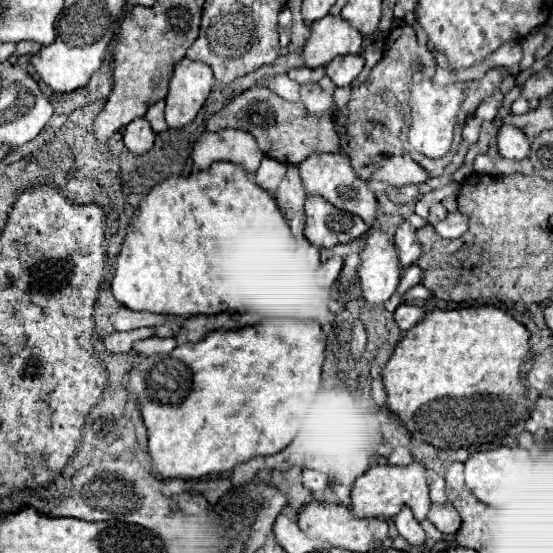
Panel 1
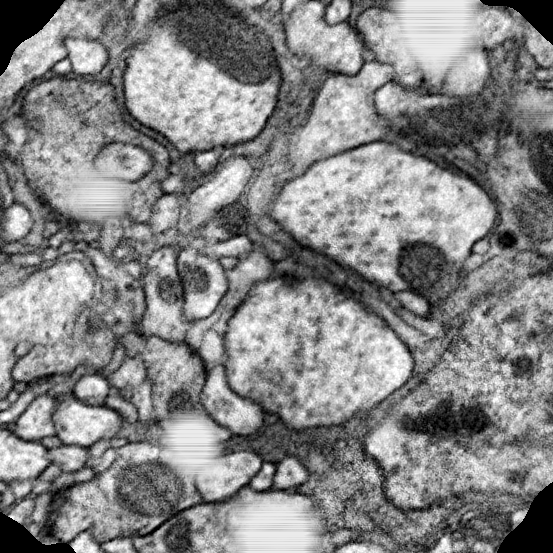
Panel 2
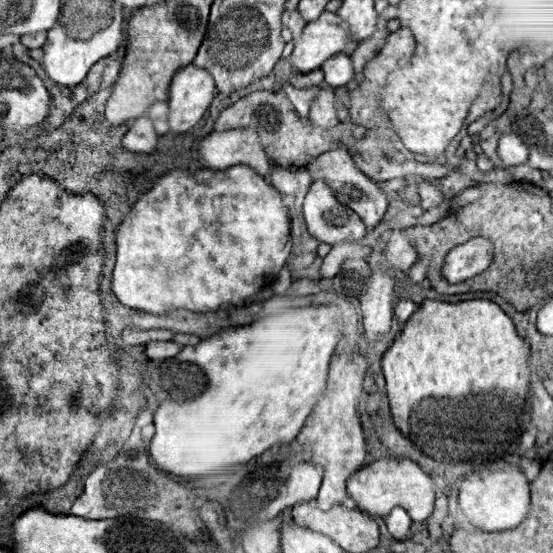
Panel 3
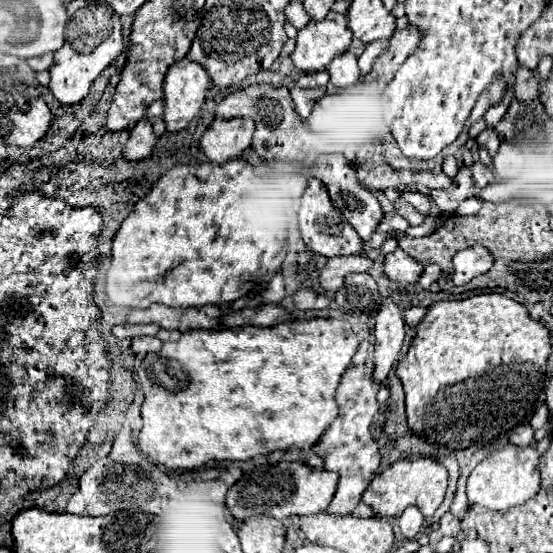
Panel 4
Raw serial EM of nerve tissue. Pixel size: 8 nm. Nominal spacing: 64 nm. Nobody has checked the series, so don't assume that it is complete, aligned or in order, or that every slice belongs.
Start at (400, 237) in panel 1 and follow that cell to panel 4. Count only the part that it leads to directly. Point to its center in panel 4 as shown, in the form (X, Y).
(400, 266)

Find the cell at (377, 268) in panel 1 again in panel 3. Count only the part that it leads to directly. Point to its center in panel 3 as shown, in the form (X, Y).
(376, 307)

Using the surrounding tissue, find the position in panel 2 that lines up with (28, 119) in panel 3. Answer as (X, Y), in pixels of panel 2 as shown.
(364, 552)

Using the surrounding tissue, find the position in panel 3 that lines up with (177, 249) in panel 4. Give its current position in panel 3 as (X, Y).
(185, 249)

